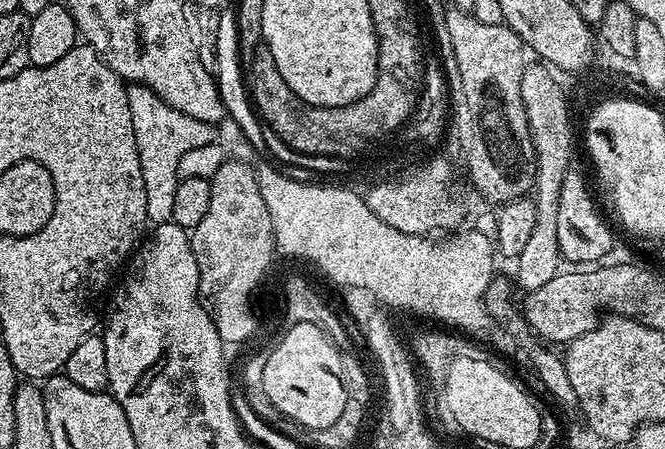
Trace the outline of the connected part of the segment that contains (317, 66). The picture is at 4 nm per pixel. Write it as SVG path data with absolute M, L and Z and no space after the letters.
M272 40L268 49L270 54L274 54L274 66L278 66L278 74L286 78L286 86L290 86L290 90L294 90L298 98L314 106L346 106L369 91L377 77L376 40Z

